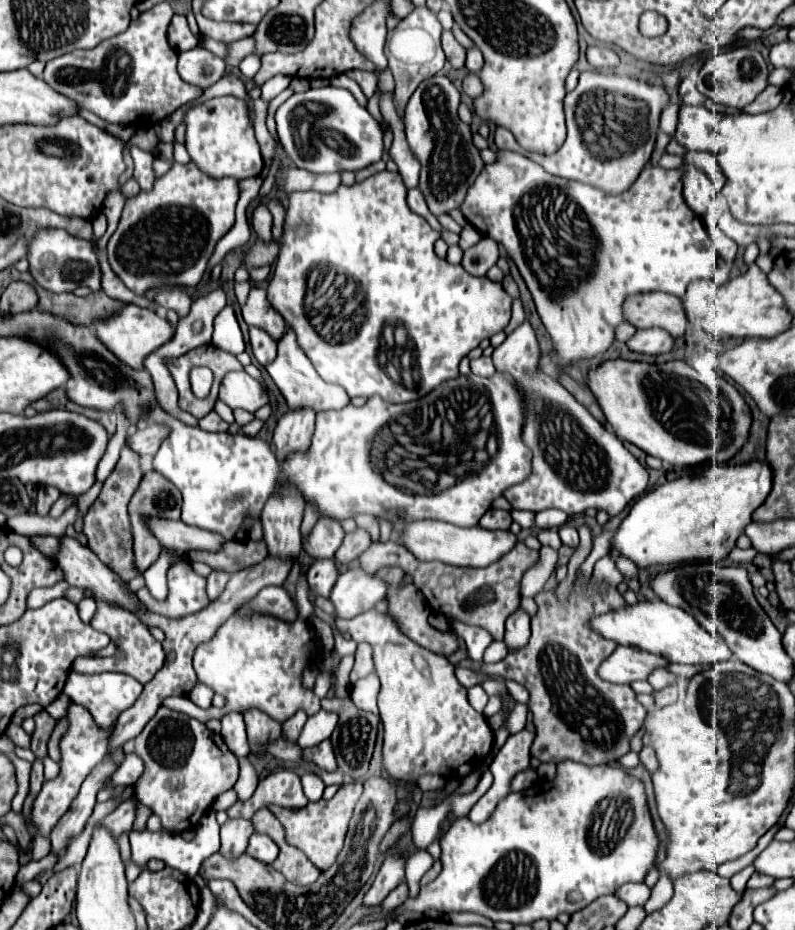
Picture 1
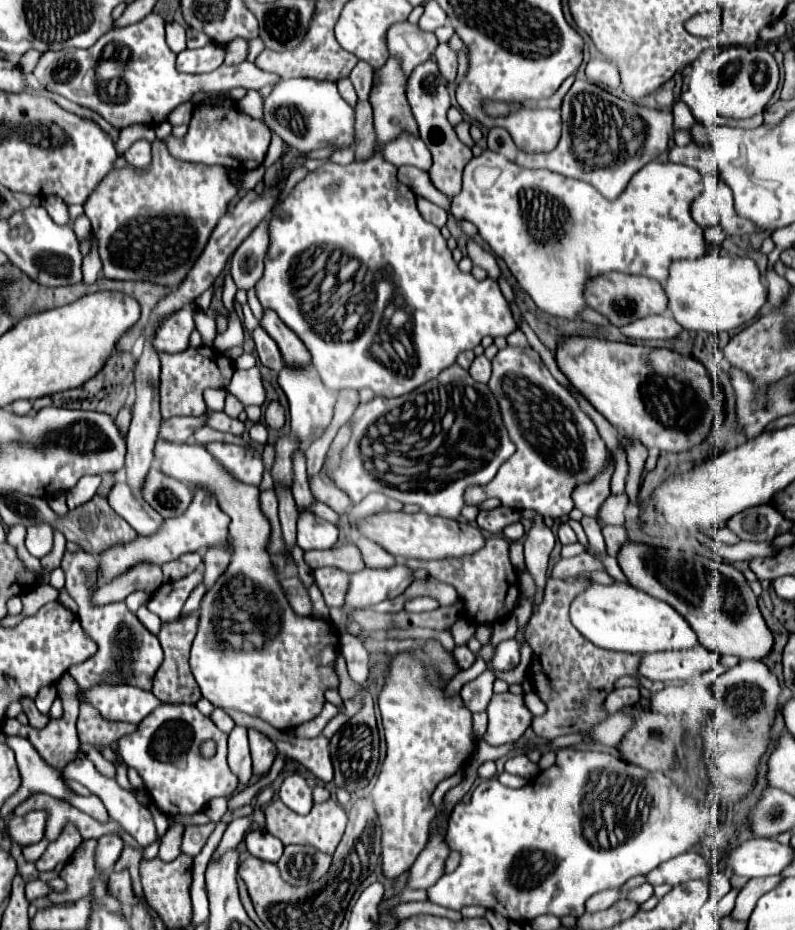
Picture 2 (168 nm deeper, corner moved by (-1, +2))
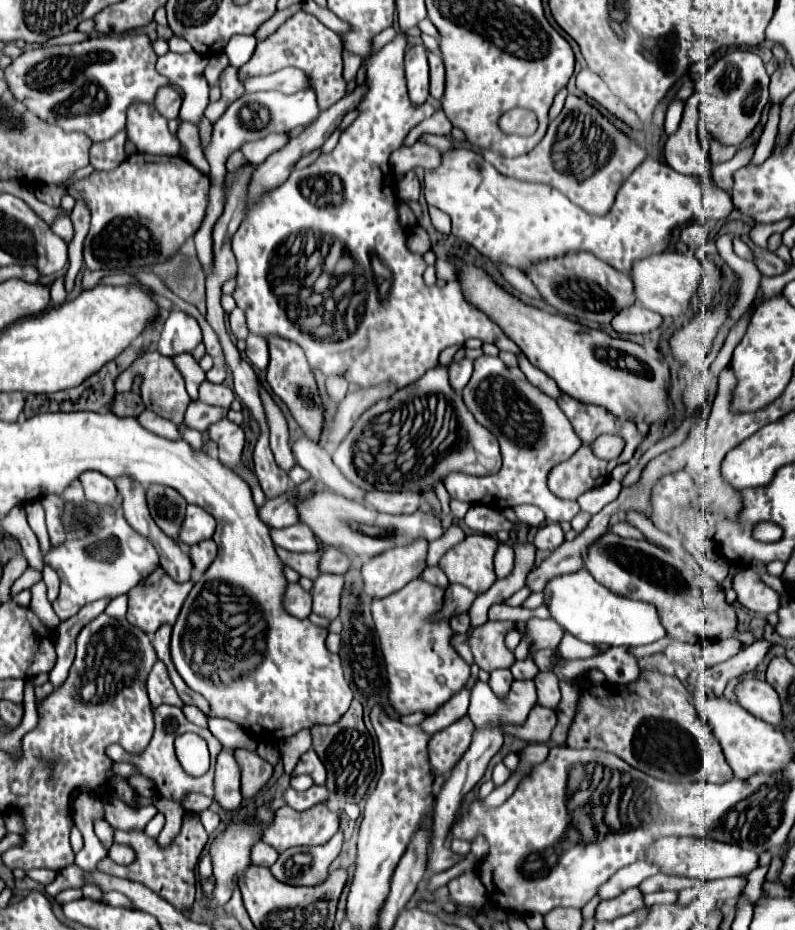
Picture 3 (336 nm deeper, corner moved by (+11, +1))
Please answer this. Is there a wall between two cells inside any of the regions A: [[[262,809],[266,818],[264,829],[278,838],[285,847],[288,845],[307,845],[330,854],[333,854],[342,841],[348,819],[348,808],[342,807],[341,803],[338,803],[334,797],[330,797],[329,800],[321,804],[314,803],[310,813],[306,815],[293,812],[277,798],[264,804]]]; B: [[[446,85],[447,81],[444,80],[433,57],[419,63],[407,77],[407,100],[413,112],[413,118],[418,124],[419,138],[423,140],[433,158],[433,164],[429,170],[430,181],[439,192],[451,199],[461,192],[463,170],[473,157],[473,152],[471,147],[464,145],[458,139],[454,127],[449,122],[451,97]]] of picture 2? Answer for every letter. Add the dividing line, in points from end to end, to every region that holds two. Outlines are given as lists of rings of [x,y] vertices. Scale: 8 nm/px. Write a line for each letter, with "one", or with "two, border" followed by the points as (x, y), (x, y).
A: one
B: one

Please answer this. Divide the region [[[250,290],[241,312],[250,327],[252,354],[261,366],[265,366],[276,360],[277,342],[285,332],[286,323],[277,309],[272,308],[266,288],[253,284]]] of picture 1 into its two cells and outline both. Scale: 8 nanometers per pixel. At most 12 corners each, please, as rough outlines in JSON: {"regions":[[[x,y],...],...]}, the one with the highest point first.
{"regions":[[[253,284],[241,308],[249,327],[279,341],[286,329],[267,290]],[[250,327],[249,342],[261,366],[276,360],[277,342]]]}

